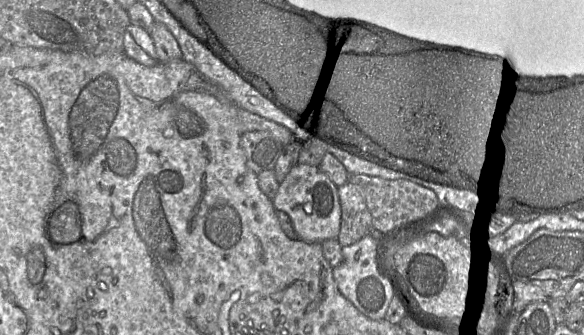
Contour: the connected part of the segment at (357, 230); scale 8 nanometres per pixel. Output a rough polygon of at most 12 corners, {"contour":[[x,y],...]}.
{"contour":[[359,186],[338,187],[344,247],[371,233],[373,219]]}

